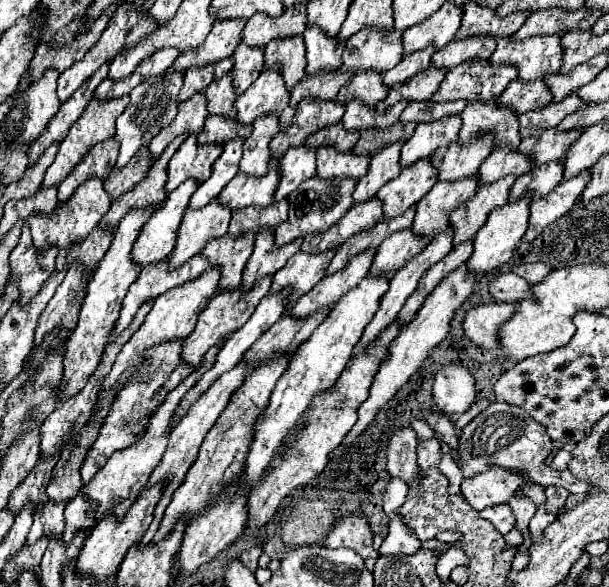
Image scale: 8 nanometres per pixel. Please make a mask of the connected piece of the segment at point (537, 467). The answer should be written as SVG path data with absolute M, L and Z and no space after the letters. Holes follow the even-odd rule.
M491 403L489 409L481 411L467 427L463 427L459 435L459 467L465 479L487 471L491 465L499 465L503 469L519 471L525 473L531 481L547 487L547 485L557 485L569 489L573 495L587 495L591 493L591 485L587 481L575 479L569 471L557 471L545 465L545 459L549 457L553 449L553 441L547 437L545 429L531 419L531 415L525 409L519 409L515 405L507 403ZM495 437L495 441L489 441Z

